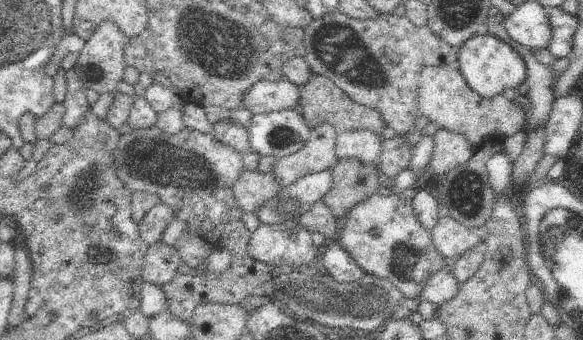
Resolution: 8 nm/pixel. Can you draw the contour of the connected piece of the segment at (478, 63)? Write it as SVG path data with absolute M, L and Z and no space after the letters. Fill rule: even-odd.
M494 34L473 35L467 39L458 52L456 65L465 82L483 98L490 99L501 95L509 88L518 88L526 81L526 64L524 60L499 37Z

